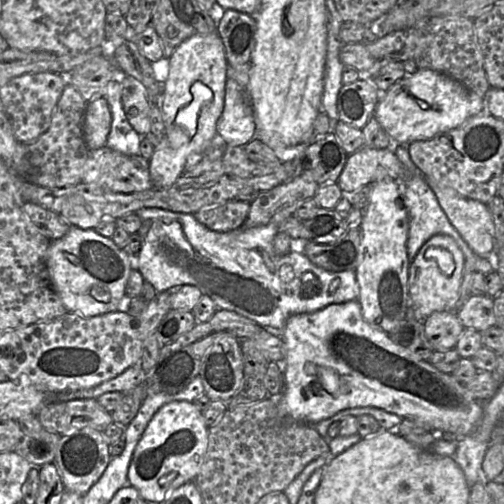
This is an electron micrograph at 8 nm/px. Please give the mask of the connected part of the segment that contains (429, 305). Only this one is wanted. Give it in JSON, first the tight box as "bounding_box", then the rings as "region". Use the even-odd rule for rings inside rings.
{"bounding_box":[409,234,464,320],"region":[[[438,234],[424,243],[409,267],[409,306],[416,312],[416,319],[424,320],[437,311],[456,311],[456,307],[459,306],[459,292],[464,268],[464,254],[452,237]]]}

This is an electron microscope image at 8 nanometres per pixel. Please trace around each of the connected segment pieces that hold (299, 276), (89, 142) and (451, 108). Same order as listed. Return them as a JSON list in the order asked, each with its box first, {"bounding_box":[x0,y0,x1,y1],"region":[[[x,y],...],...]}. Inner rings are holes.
[{"bounding_box":[134,208,358,333],"region":[[[142,208],[136,211],[141,220],[140,229],[136,232],[140,236],[141,247],[139,253],[134,257],[134,266],[143,276],[143,279],[149,282],[157,293],[166,290],[175,290],[182,285],[196,286],[202,294],[209,296],[218,309],[233,311],[243,317],[246,317],[261,327],[267,329],[270,333],[279,333],[282,331],[286,320],[294,314],[311,313],[331,304],[341,304],[344,302],[358,300],[358,285],[355,270],[347,270],[342,272],[330,272],[314,265],[302,253],[302,248],[295,248],[286,255],[277,255],[273,249],[273,239],[279,232],[277,225],[270,223],[267,225],[256,226],[251,228],[239,227],[229,232],[216,232],[206,228],[199,223],[193,214],[173,212],[161,208]]]},{"bounding_box":[83,97,111,151],"region":[[[97,97],[87,103],[83,118],[83,136],[89,151],[106,146],[111,122],[111,110],[104,97]]]},{"bounding_box":[374,69,486,144],"region":[[[417,69],[412,74],[405,74],[395,82],[382,96],[374,110],[374,116],[385,132],[400,144],[409,144],[416,140],[431,139],[441,133],[456,128],[468,118],[486,112],[485,97],[480,97],[455,79],[431,69]]]}]

